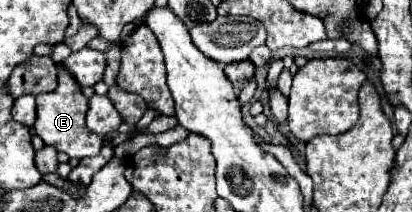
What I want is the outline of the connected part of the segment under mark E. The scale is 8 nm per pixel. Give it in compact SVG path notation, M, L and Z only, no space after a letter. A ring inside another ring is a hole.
M59 67L59 85L51 93L41 93L37 95L37 119L35 119L35 133L45 141L45 145L55 147L57 151L73 157L73 159L83 159L83 157L95 157L101 147L105 145L101 135L91 133L85 127L85 113L87 113L87 97L81 93L81 87L73 83L73 77L69 71Z

